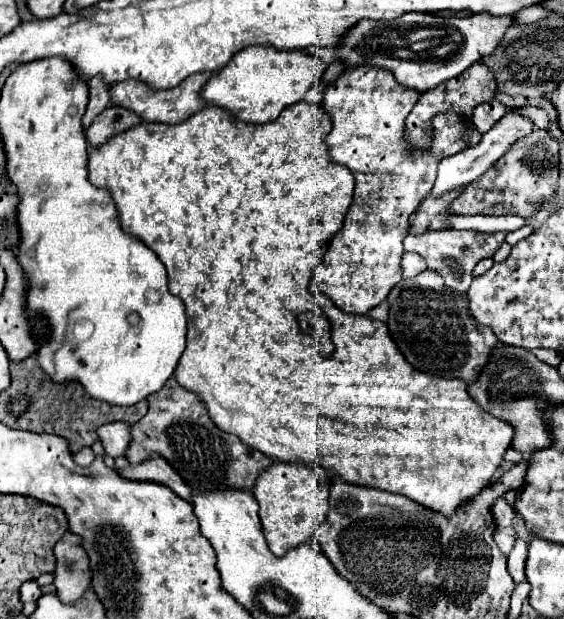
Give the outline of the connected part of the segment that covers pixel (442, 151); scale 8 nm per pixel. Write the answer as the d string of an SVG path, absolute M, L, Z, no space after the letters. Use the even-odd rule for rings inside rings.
M373 65L347 69L325 91L322 105L331 117L331 131L325 135L327 153L333 161L345 165L353 173L355 195L343 227L335 233L327 253L313 271L311 287L313 291L331 297L345 313L365 315L371 307L385 301L389 291L401 281L399 261L403 255L403 237L407 235L409 217L431 193L437 163L467 147L461 139L465 129L457 115L441 113L433 121L435 141L431 149L419 159L405 157L405 117L411 113L417 99L417 89L399 85L393 79L393 73Z

